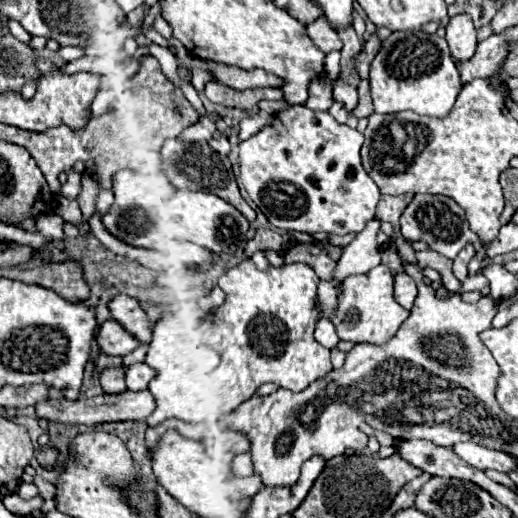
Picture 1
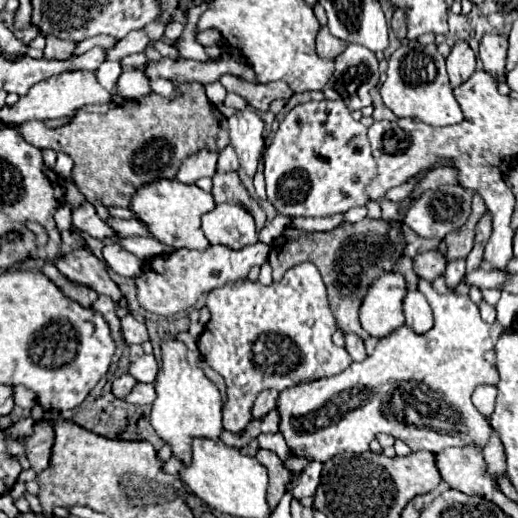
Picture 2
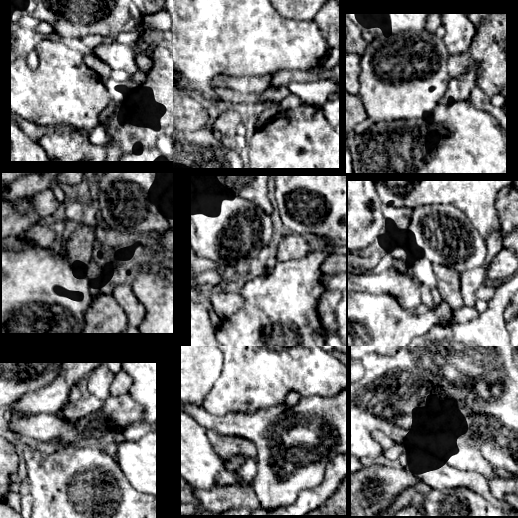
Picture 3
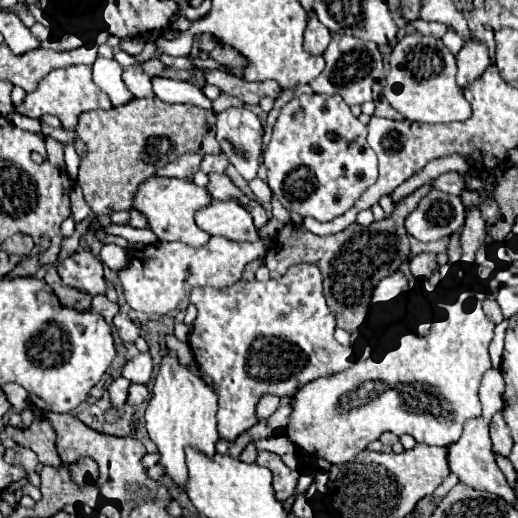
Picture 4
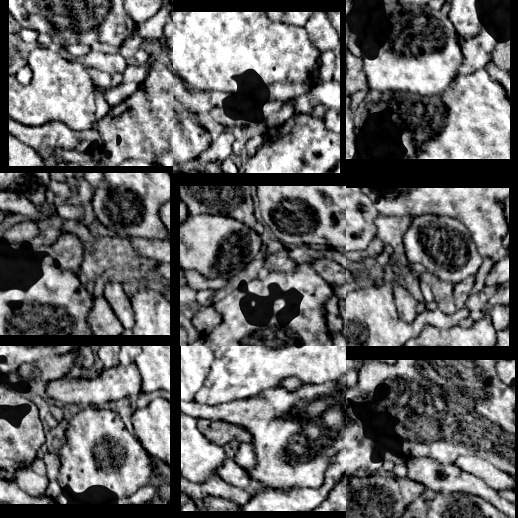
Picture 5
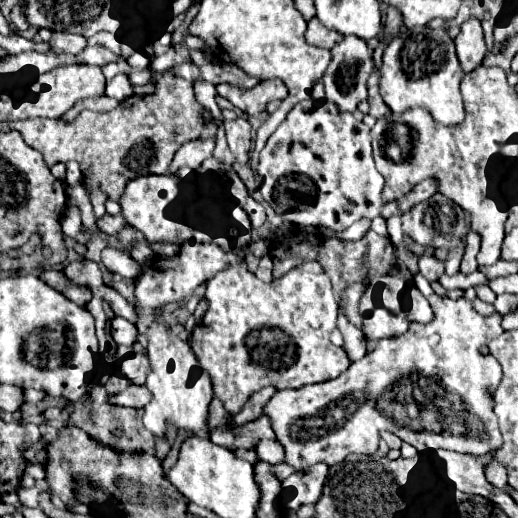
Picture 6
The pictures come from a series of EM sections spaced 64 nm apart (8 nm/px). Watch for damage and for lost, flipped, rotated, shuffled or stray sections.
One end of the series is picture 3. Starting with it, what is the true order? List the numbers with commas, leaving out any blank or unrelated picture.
3, 5, 1, 6, 2, 4

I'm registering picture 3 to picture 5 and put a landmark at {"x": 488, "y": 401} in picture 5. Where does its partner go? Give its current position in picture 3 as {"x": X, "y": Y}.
{"x": 492, "y": 391}

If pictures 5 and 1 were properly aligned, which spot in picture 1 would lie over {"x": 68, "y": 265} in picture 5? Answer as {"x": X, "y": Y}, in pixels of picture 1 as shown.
{"x": 69, "y": 285}

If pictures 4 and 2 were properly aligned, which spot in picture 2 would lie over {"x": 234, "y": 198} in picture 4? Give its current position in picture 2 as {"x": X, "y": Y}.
{"x": 240, "y": 203}

